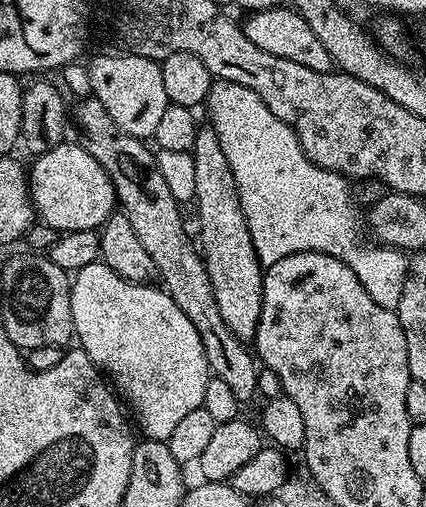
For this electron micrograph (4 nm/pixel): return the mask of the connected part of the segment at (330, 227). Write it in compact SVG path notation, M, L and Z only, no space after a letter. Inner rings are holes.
M220 79L212 82L211 92L207 95L205 110L211 114L209 126L217 133L217 141L221 141L221 149L225 149L225 157L229 157L229 169L233 169L233 177L237 181L237 193L239 194L239 204L243 210L245 221L249 225L249 237L253 237L253 249L257 253L260 263L270 265L281 261L281 257L289 257L298 251L316 251L317 253L325 253L332 255L341 260L345 265L349 265L349 269L353 269L353 273L357 273L357 281L361 281L361 285L365 285L365 293L369 293L369 297L373 297L373 301L377 301L377 305L382 307L398 308L399 298L403 293L403 283L407 280L407 269L409 259L404 252L394 247L384 247L382 245L370 245L371 247L363 247L363 235L365 239L365 219L355 208L355 199L351 196L352 184L347 176L338 175L336 171L330 171L324 167L318 167L313 161L309 161L309 157L301 149L301 145L295 136L295 128L290 123L281 121L271 112L269 105L265 105L265 101L261 101L261 97L257 97L257 93L253 93L253 89L249 89L245 85L237 85L233 81L225 81Z

